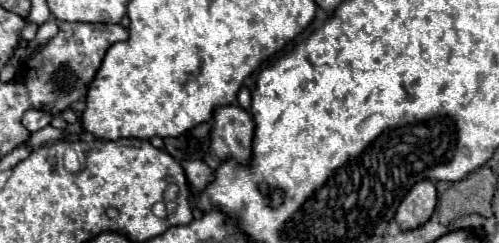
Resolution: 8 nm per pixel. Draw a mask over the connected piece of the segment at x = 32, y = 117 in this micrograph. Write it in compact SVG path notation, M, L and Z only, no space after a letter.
M28 110L22 118L22 124L30 130L30 132L38 132L44 126L48 126L52 120L52 114L46 110Z

